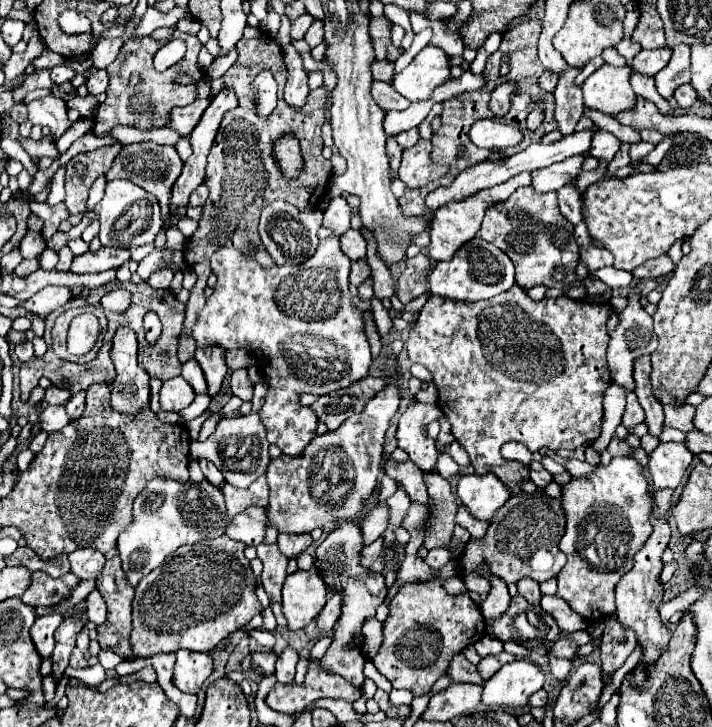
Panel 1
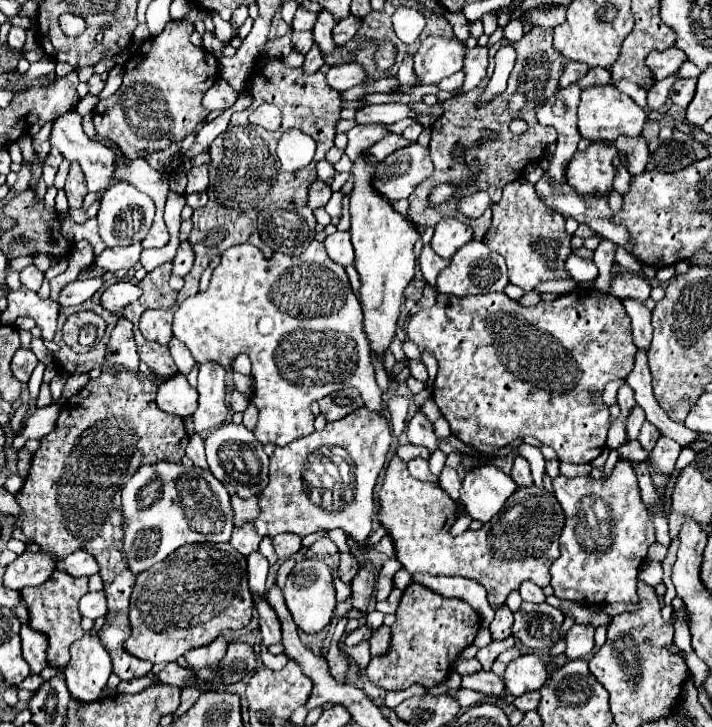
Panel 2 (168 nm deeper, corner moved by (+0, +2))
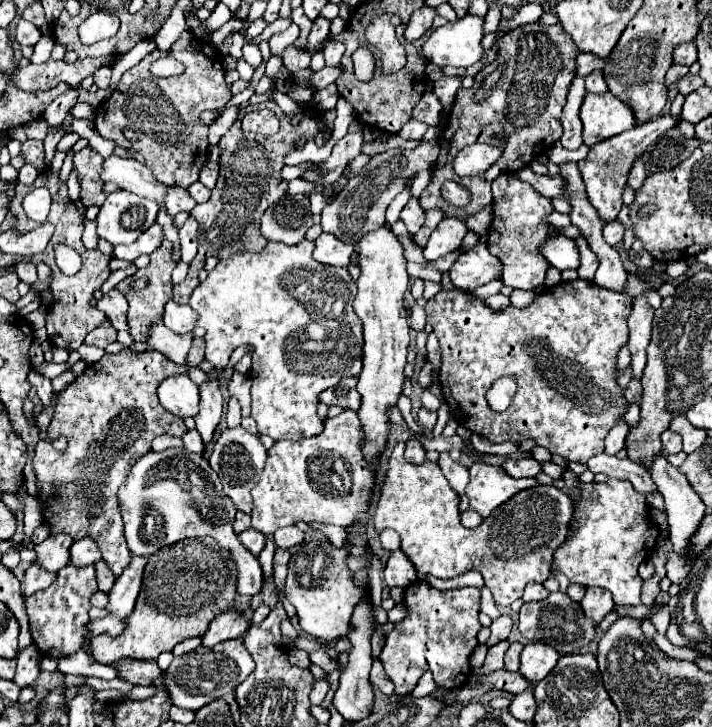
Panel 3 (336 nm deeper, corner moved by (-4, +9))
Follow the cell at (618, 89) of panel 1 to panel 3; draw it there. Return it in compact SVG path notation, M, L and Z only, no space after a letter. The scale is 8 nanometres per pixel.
M611 92L587 94L581 106L583 142L593 146L611 136L617 136L635 126L635 116L625 102L619 102Z

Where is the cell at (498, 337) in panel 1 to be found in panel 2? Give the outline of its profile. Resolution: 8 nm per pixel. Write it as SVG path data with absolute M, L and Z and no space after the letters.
M577 287L571 293L559 295L555 301L541 301L533 307L523 307L519 305L519 301L509 299L505 293L485 293L485 295L475 295L475 297L451 297L451 295L437 295L437 303L431 309L423 309L417 315L413 315L407 323L407 339L411 339L421 351L429 351L441 369L441 387L439 387L439 371L435 377L435 391L433 391L433 401L437 403L441 415L449 421L453 435L463 441L467 447L475 449L477 453L495 453L501 447L507 447L509 443L513 443L515 439L523 439L523 437L537 437L539 441L543 441L545 445L553 447L555 453L559 455L561 461L565 463L589 463L595 457L601 455L601 451L605 449L605 439L607 439L607 429L609 429L609 407L603 405L603 387L605 383L613 381L613 379L621 379L627 377L633 369L635 363L635 345L631 341L631 321L627 317L627 311L623 309L621 299L609 295L609 293L601 293L597 289L583 289Z

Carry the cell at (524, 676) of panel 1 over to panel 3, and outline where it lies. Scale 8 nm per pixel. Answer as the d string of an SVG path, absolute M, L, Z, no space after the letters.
M529 642L521 652L521 668L519 672L531 682L537 684L543 680L557 664L559 652L543 642Z

